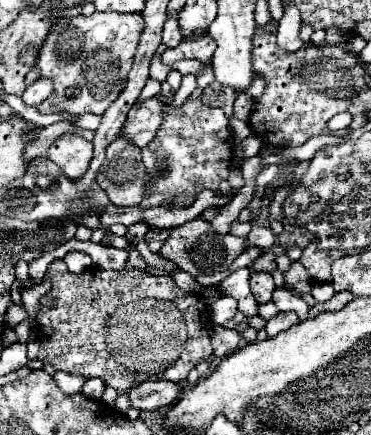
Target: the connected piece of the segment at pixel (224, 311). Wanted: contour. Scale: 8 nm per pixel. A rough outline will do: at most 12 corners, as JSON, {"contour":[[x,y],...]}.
{"contour":[[221,295],[211,303],[215,323],[225,323],[237,313],[237,301]]}

